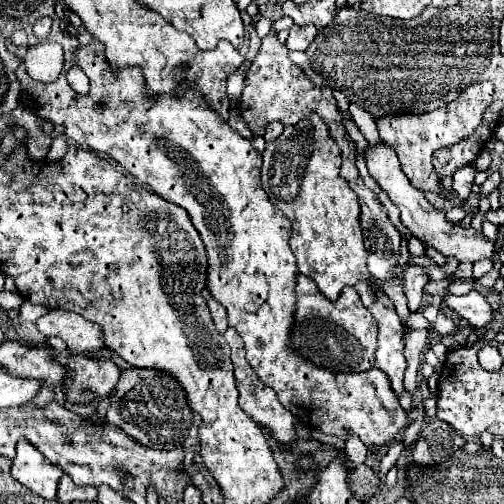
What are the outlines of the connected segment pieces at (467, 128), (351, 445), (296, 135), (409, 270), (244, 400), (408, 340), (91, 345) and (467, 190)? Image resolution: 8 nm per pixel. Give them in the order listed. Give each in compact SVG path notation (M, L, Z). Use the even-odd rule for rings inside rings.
M477 82L477 84L469 86L463 94L459 94L455 100L447 102L445 106L441 106L433 112L419 114L419 116L417 114L393 114L393 116L379 118L377 128L379 128L379 134L381 134L381 142L395 150L395 154L399 156L403 172L407 174L407 178L411 180L411 184L417 190L439 192L447 200L455 202L455 194L445 192L441 178L433 170L431 156L433 156L435 150L439 150L447 144L457 144L463 138L467 138L469 134L473 134L473 130L481 124L483 112L489 106L491 98L493 98L493 84L491 82Z
M349 436L345 442L345 454L353 464L363 464L367 458L367 448L357 436Z
M313 114L307 120L297 122L295 126L287 126L275 142L267 142L267 148L263 152L263 168L261 168L261 182L269 200L291 222L289 246L297 258L299 274L311 278L321 290L321 294L331 302L339 298L343 288L355 286L357 282L371 280L371 272L367 270L367 250L359 226L357 194L341 178L339 166L341 166L339 146L335 146L335 140L329 136L327 124L317 114Z
M409 264L405 268L405 284L403 284L403 288L405 288L405 296L407 296L407 304L409 304L411 312L419 310L423 288L425 288L427 282L429 282L429 278L425 274L425 268L415 266L415 264Z
M229 328L225 332L225 340L231 348L231 360L233 360L233 370L235 370L235 382L237 382L237 390L239 390L239 404L241 404L241 410L245 414L249 414L249 418L267 428L269 430L269 436L283 444L283 446L291 446L295 440L297 440L297 434L295 434L295 418L289 410L285 410L281 406L281 402L277 400L275 392L271 388L265 388L265 384L261 384L261 380L257 380L257 374L253 372L253 368L249 368L249 362L245 360L245 352L243 352L243 344L241 344L241 338L237 336L237 332L233 328Z
M405 330L405 358L407 358L407 374L405 374L405 390L409 394L415 394L417 390L417 372L421 366L423 348L427 344L429 330Z
M51 308L41 320L37 320L37 328L45 336L59 336L67 342L67 348L77 354L95 354L105 348L99 324L63 308Z
M463 166L453 174L453 190L457 194L459 200L465 200L471 196L471 186L473 186L473 178L475 178L477 170L473 166Z

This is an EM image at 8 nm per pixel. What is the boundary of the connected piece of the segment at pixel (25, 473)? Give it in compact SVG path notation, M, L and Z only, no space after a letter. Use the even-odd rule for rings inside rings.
M19 440L11 476L33 494L45 500L55 500L57 484L63 476L63 470L51 464L41 452L37 452L33 444L29 444L27 440Z

